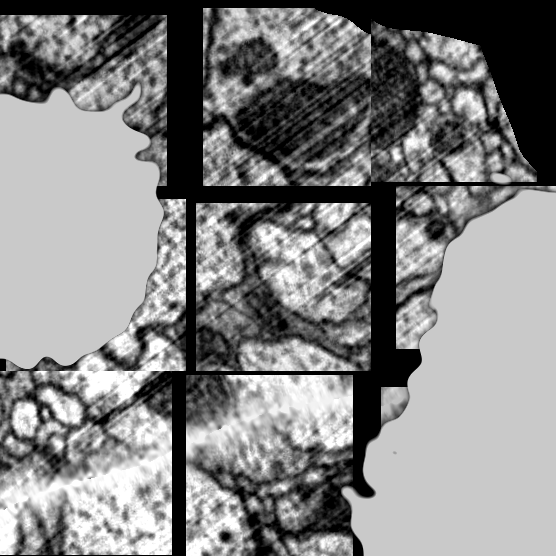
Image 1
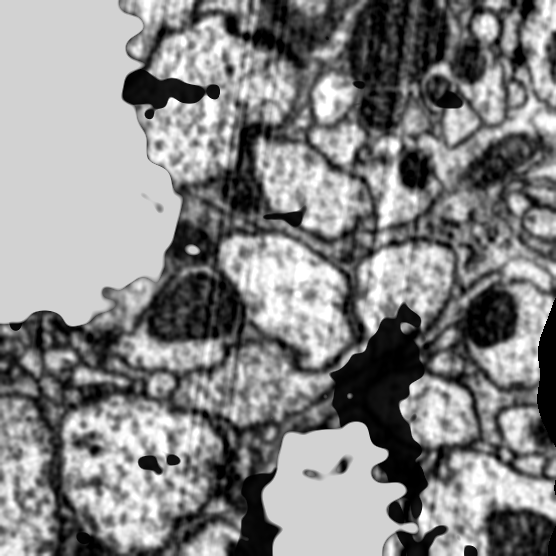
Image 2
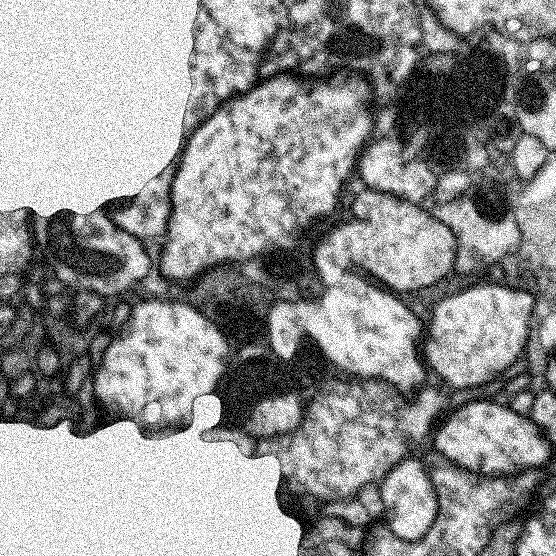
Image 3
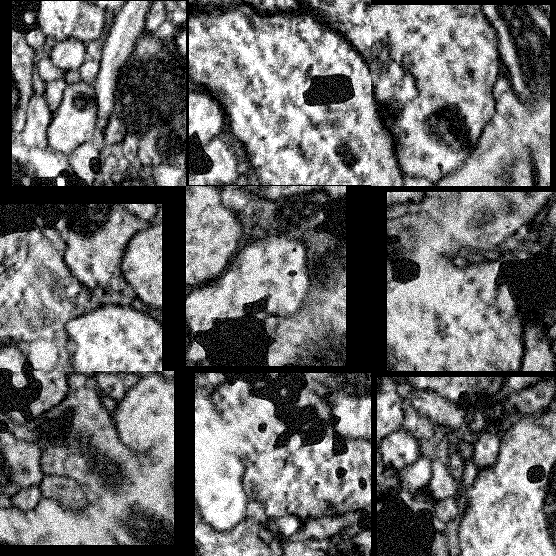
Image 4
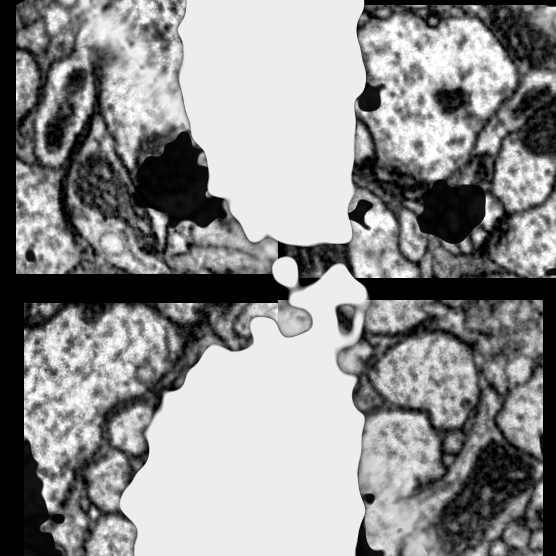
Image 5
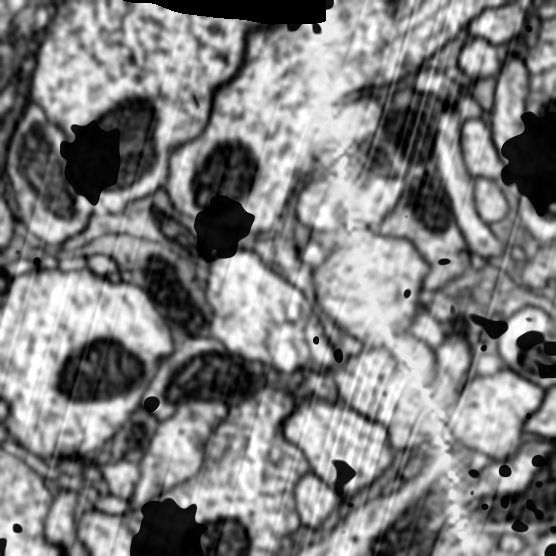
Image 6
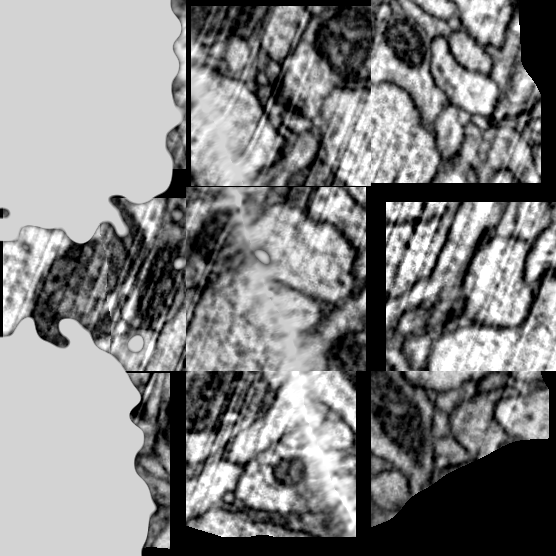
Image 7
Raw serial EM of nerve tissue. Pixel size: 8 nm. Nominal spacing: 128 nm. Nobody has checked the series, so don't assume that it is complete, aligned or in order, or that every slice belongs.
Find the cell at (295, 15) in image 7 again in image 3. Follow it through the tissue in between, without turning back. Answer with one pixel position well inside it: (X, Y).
(412, 181)

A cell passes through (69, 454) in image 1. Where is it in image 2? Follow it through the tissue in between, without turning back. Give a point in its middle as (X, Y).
(56, 359)

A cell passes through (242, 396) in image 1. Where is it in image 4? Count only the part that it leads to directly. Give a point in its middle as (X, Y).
(268, 278)

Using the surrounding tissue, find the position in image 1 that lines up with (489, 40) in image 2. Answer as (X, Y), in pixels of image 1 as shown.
(465, 110)

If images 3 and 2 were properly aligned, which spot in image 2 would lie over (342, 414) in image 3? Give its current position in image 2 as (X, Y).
(254, 364)

